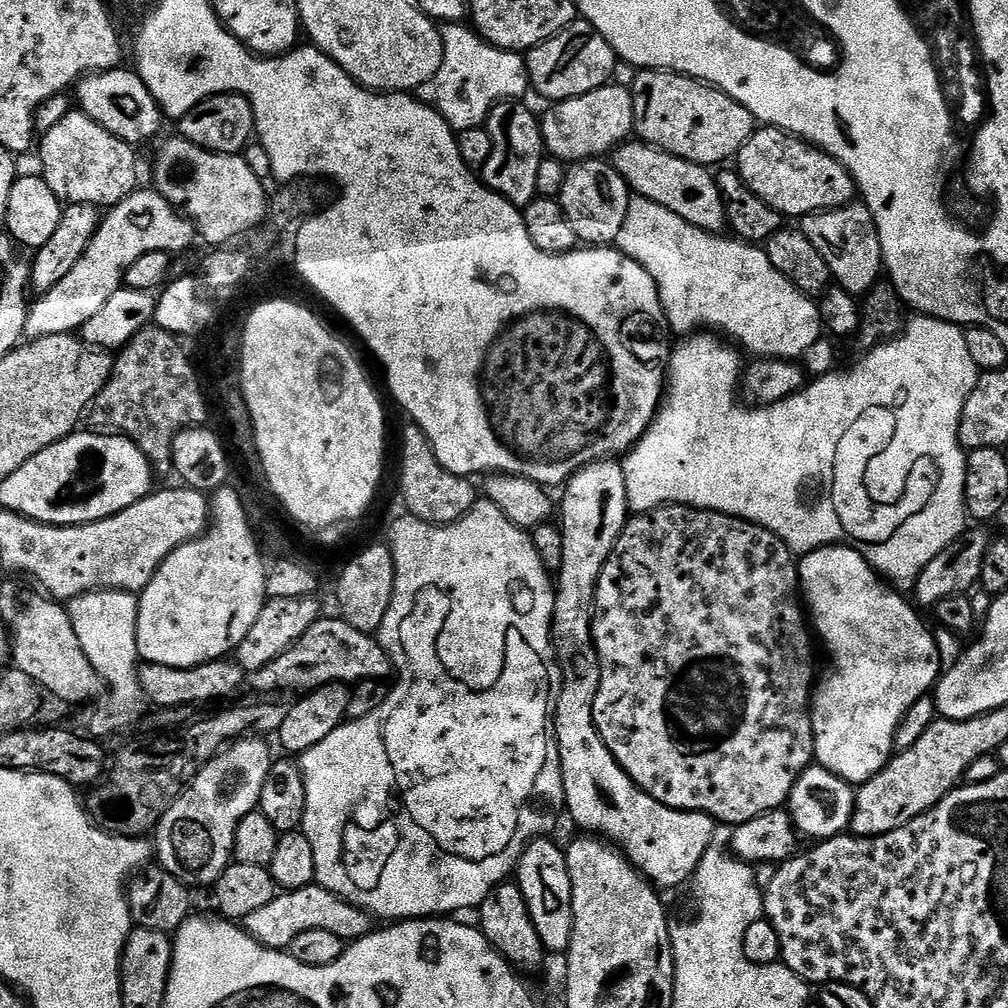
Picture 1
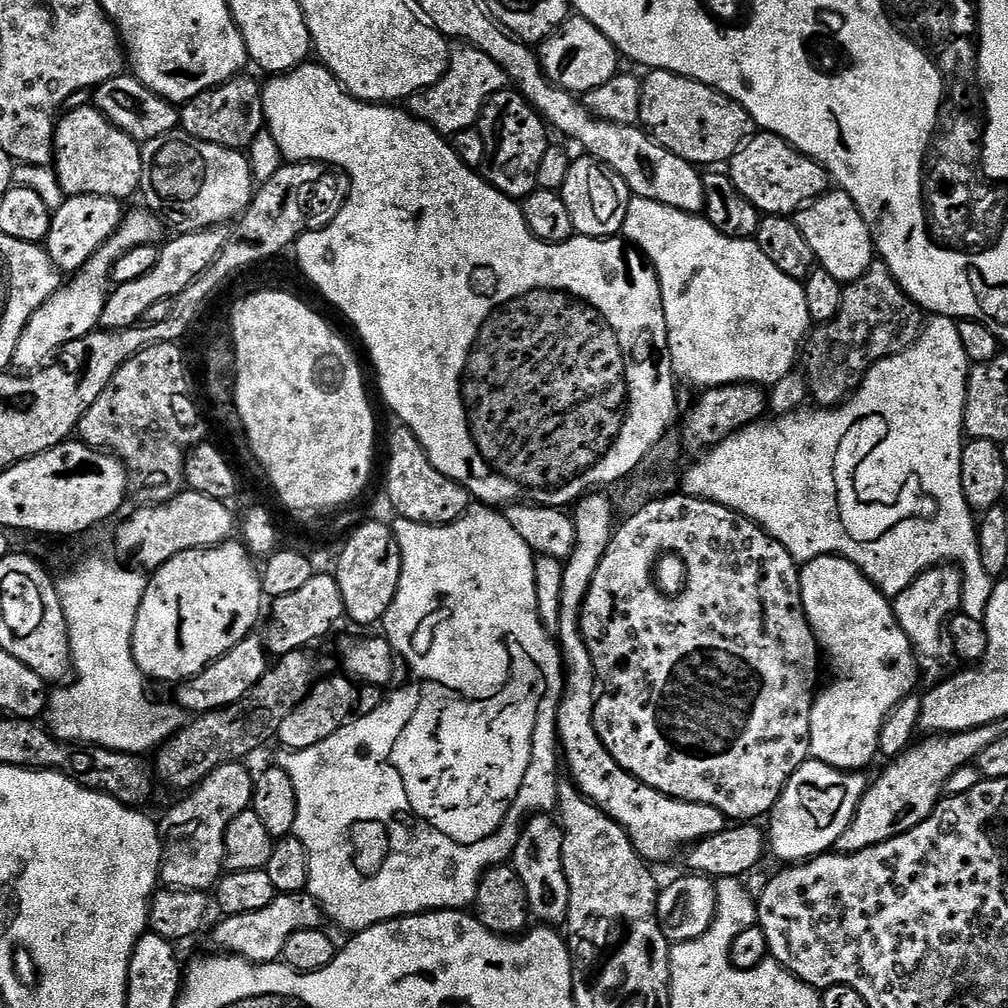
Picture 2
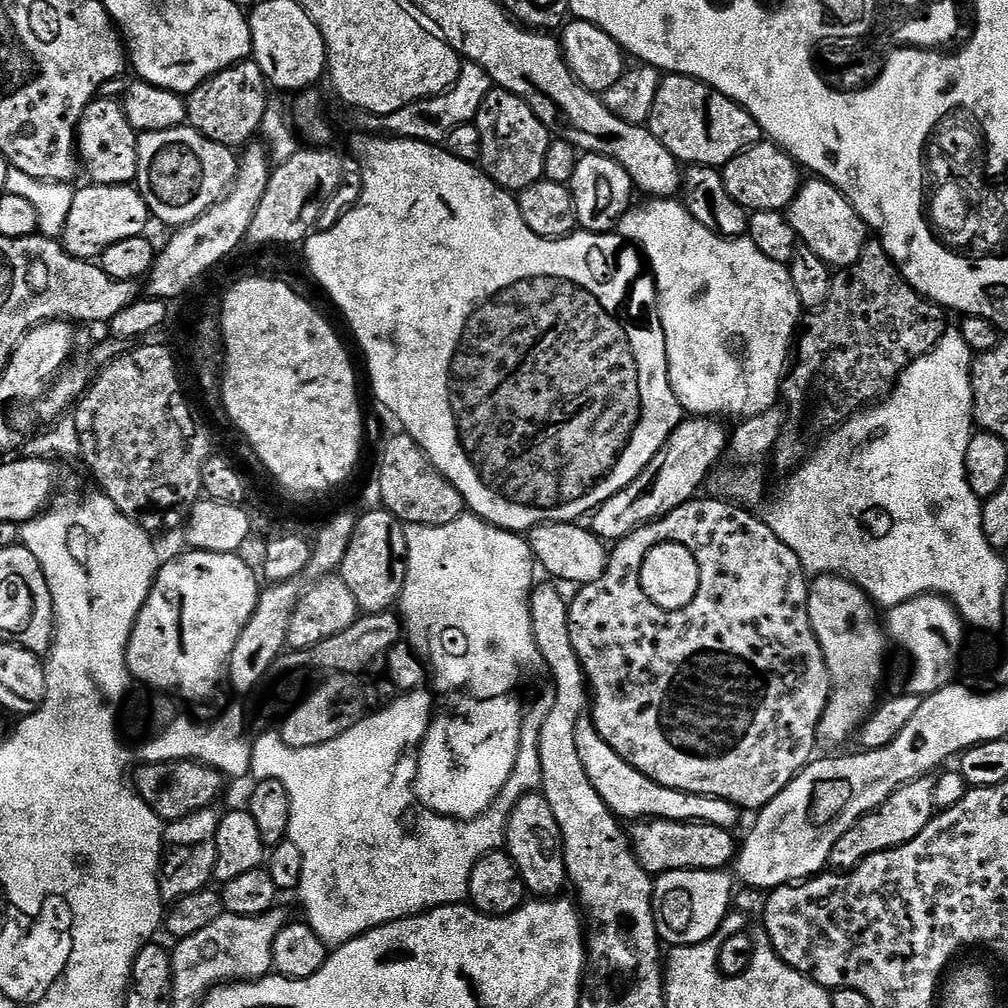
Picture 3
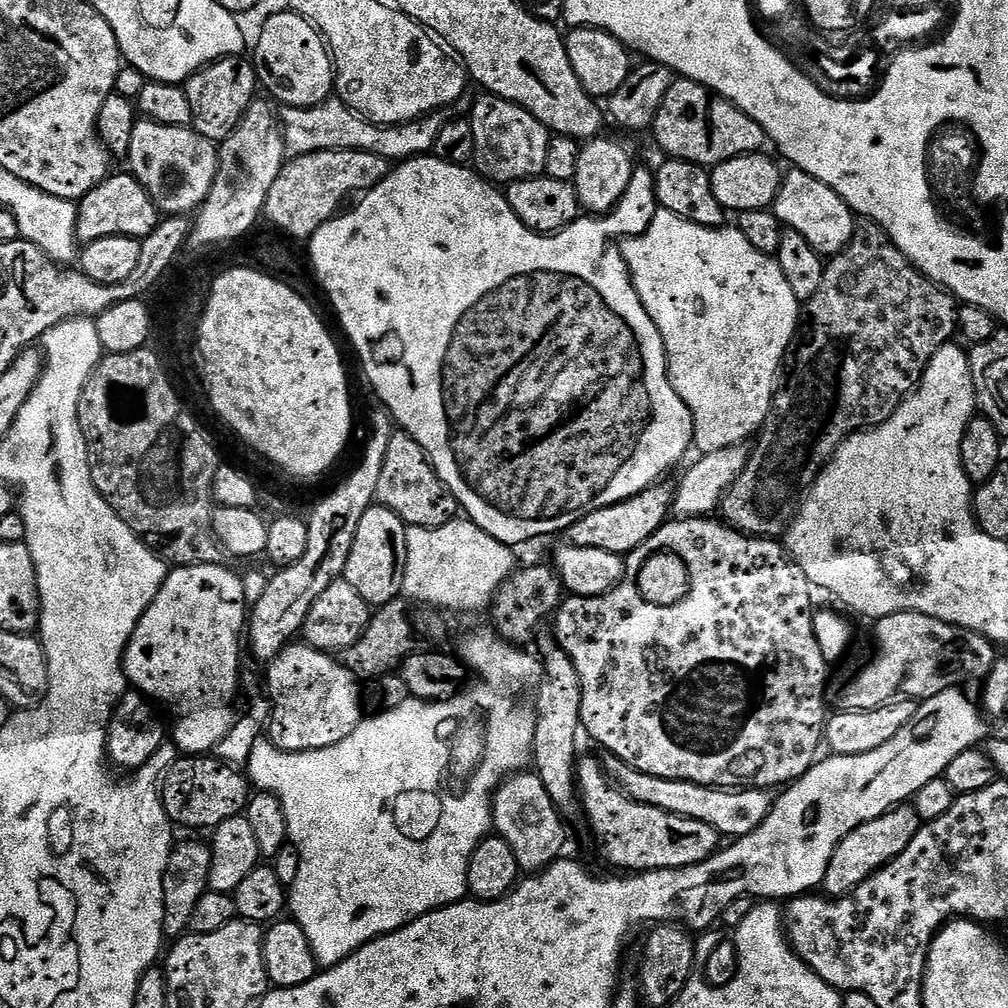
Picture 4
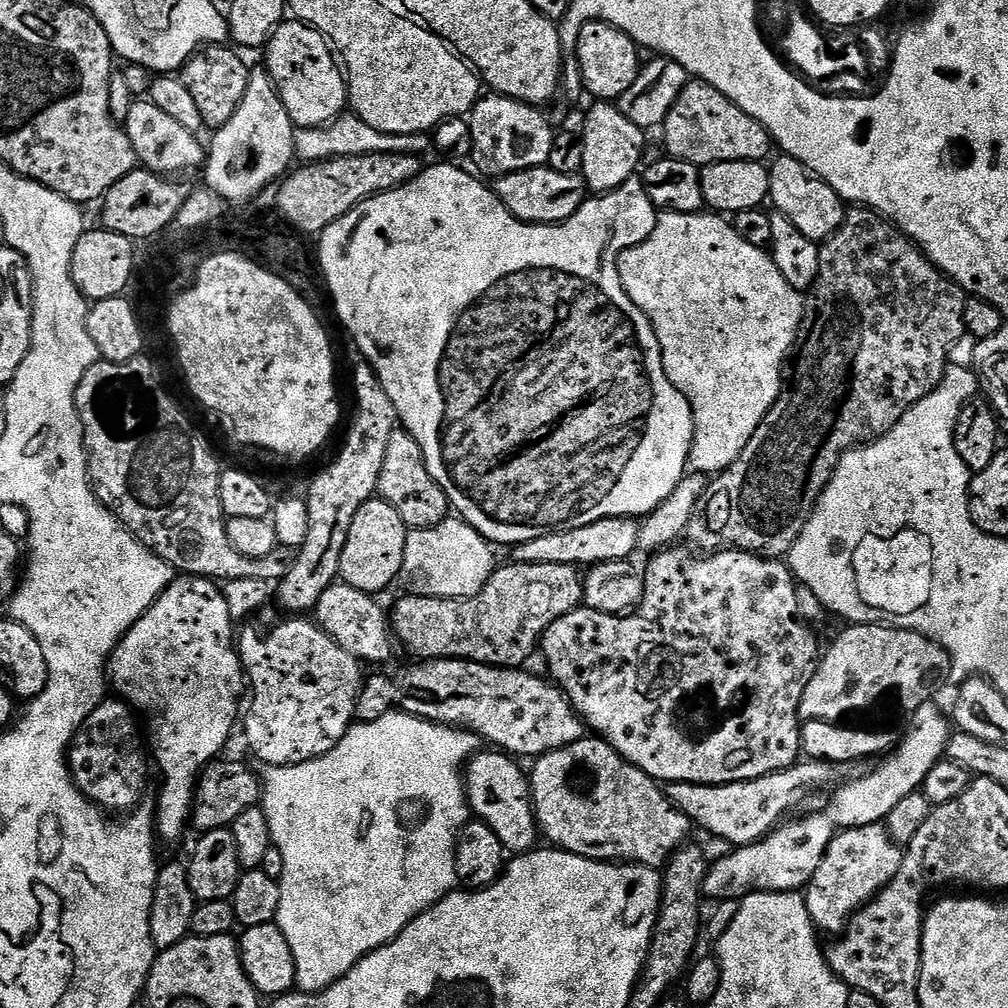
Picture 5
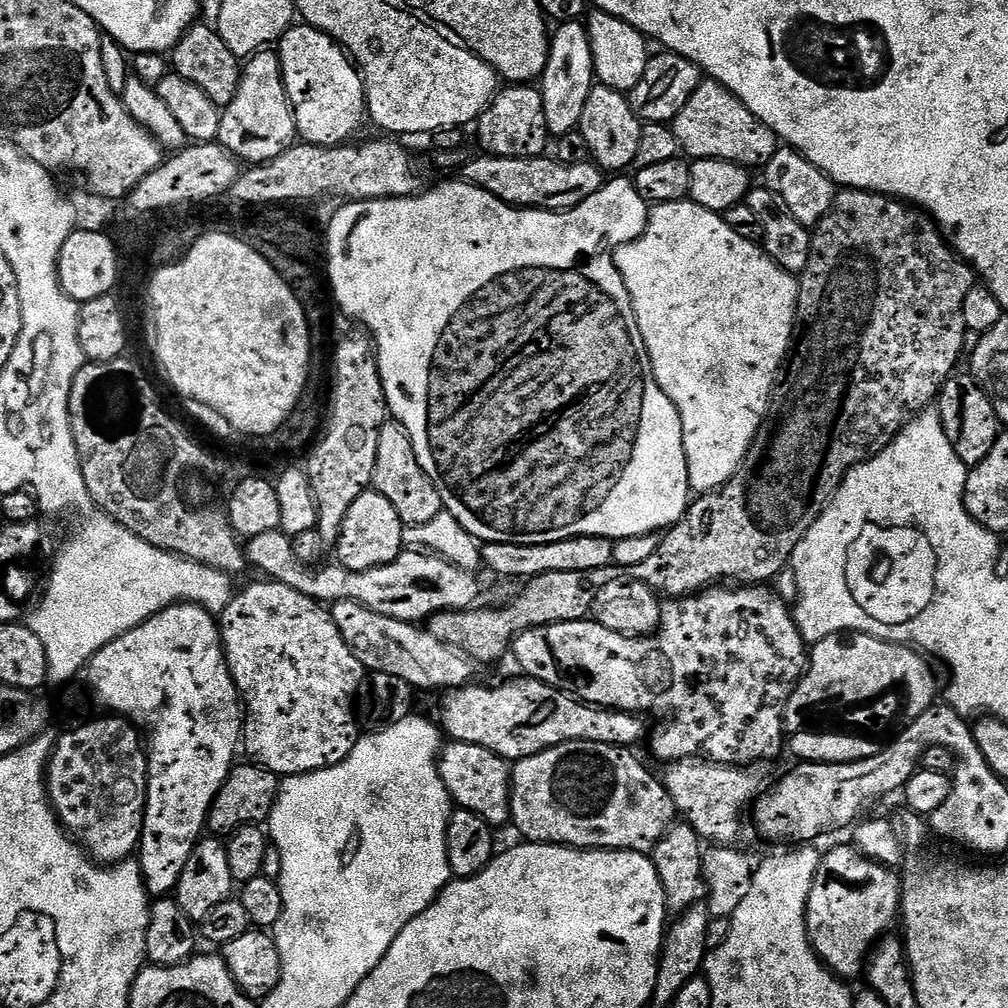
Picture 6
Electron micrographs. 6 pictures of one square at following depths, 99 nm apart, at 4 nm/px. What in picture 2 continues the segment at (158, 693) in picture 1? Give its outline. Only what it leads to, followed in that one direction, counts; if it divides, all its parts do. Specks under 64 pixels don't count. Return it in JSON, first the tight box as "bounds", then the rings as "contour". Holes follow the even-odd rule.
{"bounds":[175,634,270,714],"contour":[[[256,634],[248,636],[242,642],[235,644],[226,654],[222,654],[213,664],[203,668],[191,680],[177,683],[175,703],[190,714],[213,712],[237,704],[267,674],[270,667],[270,653],[265,641],[261,637],[259,640],[258,636]]]}

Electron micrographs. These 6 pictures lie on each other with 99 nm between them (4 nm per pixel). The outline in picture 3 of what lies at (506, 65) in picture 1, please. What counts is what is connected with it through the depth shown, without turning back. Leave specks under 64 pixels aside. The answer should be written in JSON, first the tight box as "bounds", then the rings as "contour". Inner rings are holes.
{"bounds":[356,64,493,145],"contour":[[[469,64],[460,65],[460,77],[455,84],[441,96],[428,96],[418,102],[410,102],[410,106],[402,106],[402,110],[394,110],[389,116],[372,116],[369,112],[360,112],[357,115],[356,124],[364,134],[379,134],[381,136],[397,136],[398,138],[410,138],[421,140],[427,144],[443,145],[445,140],[456,127],[471,124],[475,121],[478,110],[493,90],[493,82],[490,74],[482,70],[482,66]]]}

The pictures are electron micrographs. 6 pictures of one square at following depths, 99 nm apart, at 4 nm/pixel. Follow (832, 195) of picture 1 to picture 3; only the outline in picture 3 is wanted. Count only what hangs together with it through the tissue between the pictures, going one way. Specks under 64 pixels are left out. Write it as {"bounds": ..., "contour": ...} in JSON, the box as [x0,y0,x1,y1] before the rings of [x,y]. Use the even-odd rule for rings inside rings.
{"bounds":[722,142,802,212],"contour":[[[771,142],[753,144],[752,147],[740,152],[722,169],[726,190],[730,190],[734,202],[738,202],[743,208],[752,212],[762,210],[779,212],[787,209],[793,198],[800,192],[802,183],[800,172],[802,173],[801,165],[797,164],[784,149],[776,147]]]}

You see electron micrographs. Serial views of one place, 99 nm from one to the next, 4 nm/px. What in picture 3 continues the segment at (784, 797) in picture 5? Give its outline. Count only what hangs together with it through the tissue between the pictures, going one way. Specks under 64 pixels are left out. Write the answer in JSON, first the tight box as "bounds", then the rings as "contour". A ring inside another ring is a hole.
{"bounds":[574,719,742,829],"contour":[[[577,719],[574,730],[574,742],[577,743],[578,758],[586,770],[590,782],[594,782],[594,790],[606,802],[606,806],[621,821],[643,822],[646,820],[686,820],[702,824],[713,824],[719,828],[735,829],[735,824],[742,816],[741,809],[713,796],[699,796],[682,790],[674,790],[670,786],[662,786],[646,774],[639,772],[630,762],[626,762],[598,734],[591,719]]]}

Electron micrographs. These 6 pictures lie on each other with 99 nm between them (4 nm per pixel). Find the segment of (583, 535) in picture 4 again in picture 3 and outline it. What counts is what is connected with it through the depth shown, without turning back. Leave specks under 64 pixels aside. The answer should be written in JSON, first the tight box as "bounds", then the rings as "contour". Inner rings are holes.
{"bounds":[591,416,729,542],"contour":[[[692,416],[681,419],[680,424],[672,431],[670,438],[650,458],[650,466],[630,482],[618,494],[602,502],[595,512],[591,513],[591,531],[605,542],[615,542],[626,538],[644,524],[661,520],[670,510],[678,510],[686,502],[697,499],[700,487],[708,476],[708,471],[729,451],[729,429],[724,429],[719,419],[711,416]]]}

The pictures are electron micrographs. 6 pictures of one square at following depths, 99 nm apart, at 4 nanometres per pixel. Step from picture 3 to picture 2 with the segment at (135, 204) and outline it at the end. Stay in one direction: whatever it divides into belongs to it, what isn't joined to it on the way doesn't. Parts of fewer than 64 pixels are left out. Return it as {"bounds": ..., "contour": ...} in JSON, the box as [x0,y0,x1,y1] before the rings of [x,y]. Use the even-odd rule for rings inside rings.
{"bounds":[46,194,125,274],"contour":[[[94,194],[65,198],[62,206],[53,211],[52,225],[46,241],[47,254],[54,262],[56,269],[61,274],[79,272],[94,253],[116,233],[125,215],[125,205],[114,198]]]}

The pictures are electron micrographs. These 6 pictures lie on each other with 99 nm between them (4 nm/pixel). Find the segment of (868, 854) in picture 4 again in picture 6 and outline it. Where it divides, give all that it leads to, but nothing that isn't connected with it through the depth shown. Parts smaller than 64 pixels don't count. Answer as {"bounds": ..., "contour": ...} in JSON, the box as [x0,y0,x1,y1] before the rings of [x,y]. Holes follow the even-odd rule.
{"bounds":[805,843,902,982],"contour":[[[851,843],[840,844],[837,848],[825,851],[820,858],[813,888],[810,890],[808,912],[805,925],[808,928],[809,942],[818,959],[836,977],[852,982],[856,975],[861,975],[870,953],[878,941],[889,931],[892,923],[897,923],[902,895],[902,880],[891,868],[867,860]]]}

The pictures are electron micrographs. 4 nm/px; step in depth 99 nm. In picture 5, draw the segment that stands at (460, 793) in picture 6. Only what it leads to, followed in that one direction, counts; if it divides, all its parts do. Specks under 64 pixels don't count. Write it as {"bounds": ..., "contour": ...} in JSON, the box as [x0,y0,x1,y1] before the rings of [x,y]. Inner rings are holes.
{"bounds":[466,750,542,854],"contour":[[[481,750],[469,759],[466,765],[466,791],[471,811],[477,821],[483,822],[498,834],[505,853],[523,854],[537,847],[536,839],[541,839],[542,833],[536,823],[536,808],[532,804],[532,785],[527,771],[519,768],[517,761],[511,755],[500,750]]]}

